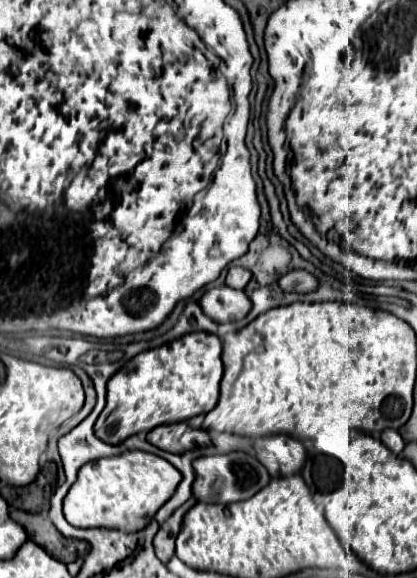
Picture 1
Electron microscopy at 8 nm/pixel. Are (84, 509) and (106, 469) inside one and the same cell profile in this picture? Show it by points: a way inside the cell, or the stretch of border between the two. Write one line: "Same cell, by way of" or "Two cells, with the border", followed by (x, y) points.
Same cell, by way of (93, 488)

